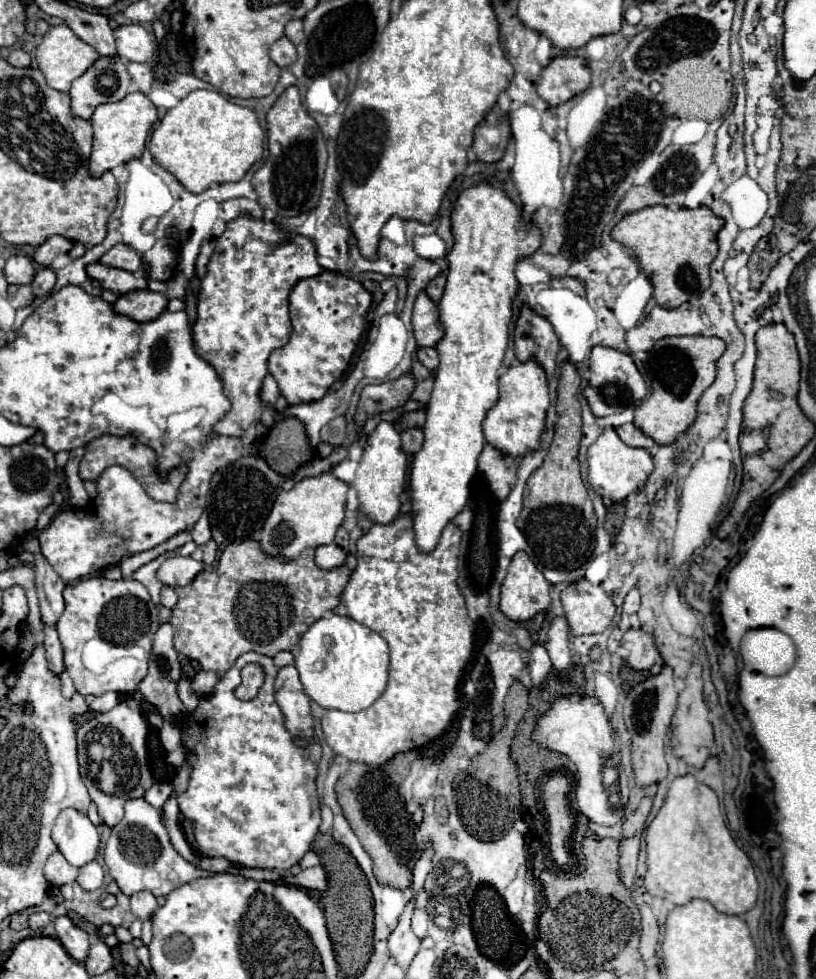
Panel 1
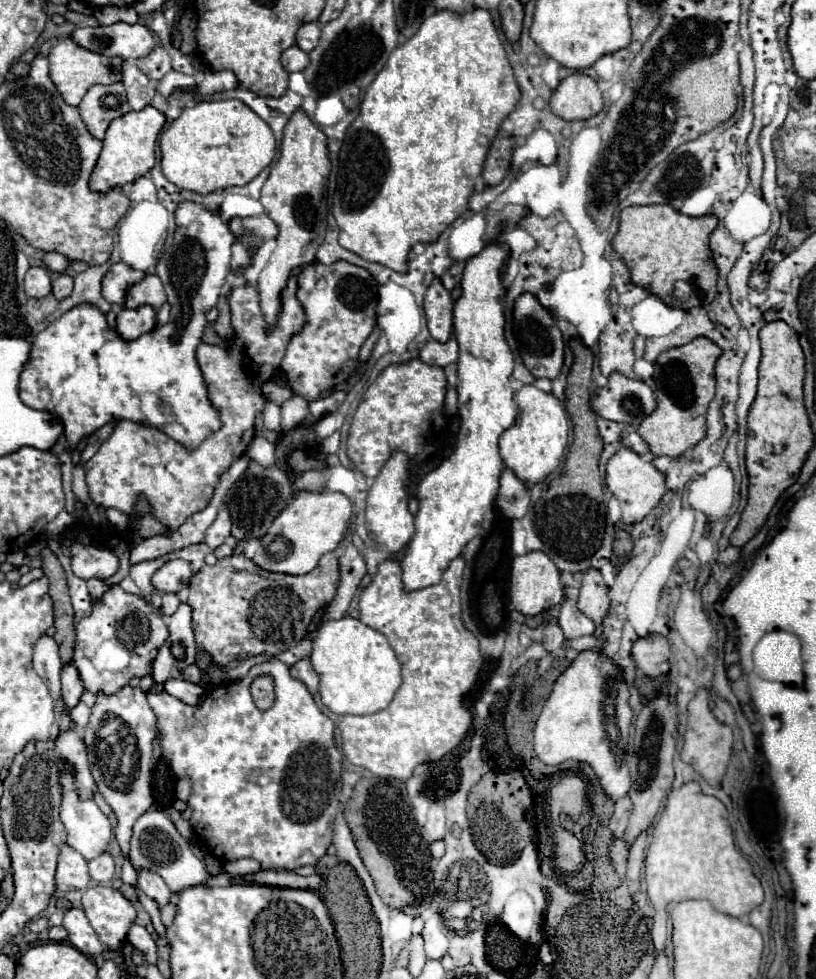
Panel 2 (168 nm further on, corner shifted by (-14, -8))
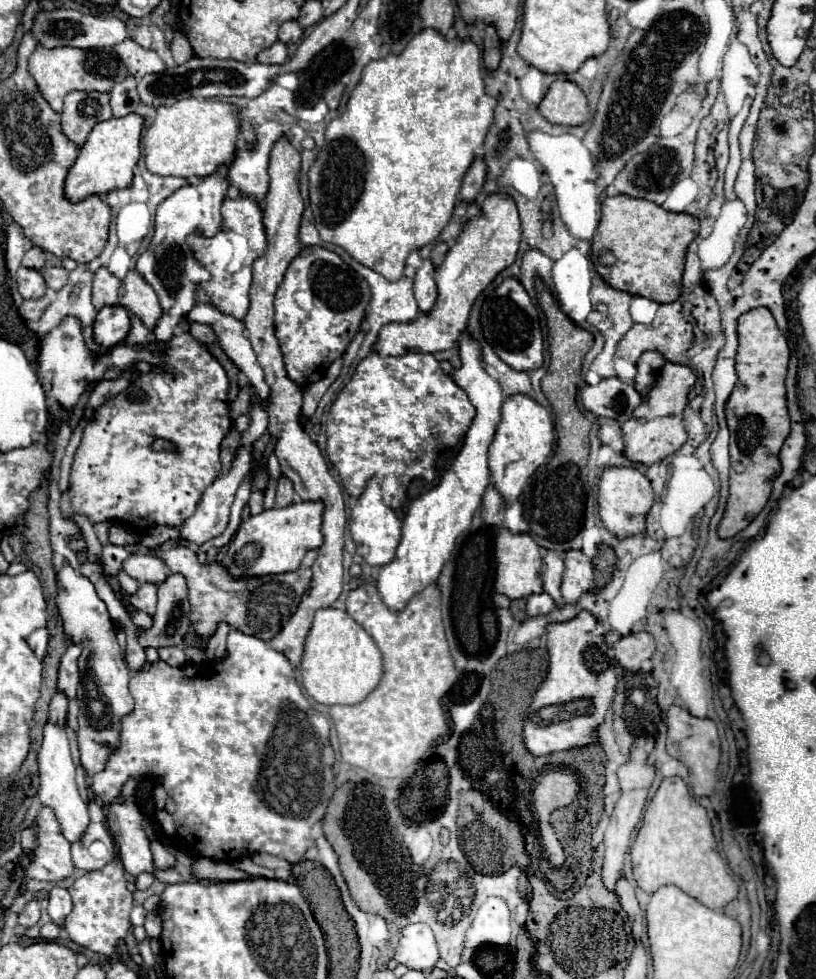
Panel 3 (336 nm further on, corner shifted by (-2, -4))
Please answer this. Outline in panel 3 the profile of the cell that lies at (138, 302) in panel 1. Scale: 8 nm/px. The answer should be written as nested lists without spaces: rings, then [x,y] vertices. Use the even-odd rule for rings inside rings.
[[[104,306],[94,322],[94,340],[102,348],[110,348],[126,338],[130,330],[130,312],[122,306]]]

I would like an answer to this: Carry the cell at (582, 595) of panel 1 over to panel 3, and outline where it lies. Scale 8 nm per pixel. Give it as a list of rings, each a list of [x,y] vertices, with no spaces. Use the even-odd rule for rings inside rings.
[[[580,550],[566,552],[562,584],[560,584],[560,592],[566,598],[566,602],[576,604],[578,598],[590,590],[592,582],[594,582],[592,560]]]

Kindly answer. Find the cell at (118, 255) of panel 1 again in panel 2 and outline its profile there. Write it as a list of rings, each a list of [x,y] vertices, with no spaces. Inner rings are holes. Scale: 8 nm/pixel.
[[[124,262],[112,264],[108,274],[102,280],[102,294],[110,304],[120,304],[124,300],[126,288],[140,282],[144,276],[146,276],[146,272],[134,270]]]

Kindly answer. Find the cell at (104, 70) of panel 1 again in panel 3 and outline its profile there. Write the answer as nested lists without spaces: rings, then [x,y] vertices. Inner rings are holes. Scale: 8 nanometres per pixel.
[[[70,92],[64,98],[64,110],[60,116],[62,116],[60,120],[62,134],[76,146],[82,146],[92,126],[112,118],[112,112],[108,106],[108,94]]]

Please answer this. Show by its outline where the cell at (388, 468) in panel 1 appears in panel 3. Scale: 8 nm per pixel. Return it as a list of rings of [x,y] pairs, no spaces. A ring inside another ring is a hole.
[[[372,478],[364,490],[364,494],[358,498],[352,514],[350,514],[350,534],[356,544],[356,554],[364,558],[364,562],[372,566],[384,566],[390,564],[396,558],[396,548],[400,544],[402,536],[402,522],[396,518],[394,510],[388,508],[382,502],[378,480]]]

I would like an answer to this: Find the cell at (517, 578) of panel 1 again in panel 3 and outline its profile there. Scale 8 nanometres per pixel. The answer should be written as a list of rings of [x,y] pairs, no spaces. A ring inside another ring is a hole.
[[[502,528],[496,536],[494,546],[496,556],[496,592],[508,596],[510,600],[524,598],[528,594],[536,594],[536,590],[542,590],[542,554],[540,546],[534,542],[534,538],[526,532],[514,534],[506,528]]]

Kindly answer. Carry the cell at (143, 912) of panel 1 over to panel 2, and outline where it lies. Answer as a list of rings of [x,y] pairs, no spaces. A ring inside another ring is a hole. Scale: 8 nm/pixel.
[[[138,874],[138,886],[148,898],[156,900],[158,908],[164,908],[170,902],[170,890],[164,886],[164,880],[158,874]]]

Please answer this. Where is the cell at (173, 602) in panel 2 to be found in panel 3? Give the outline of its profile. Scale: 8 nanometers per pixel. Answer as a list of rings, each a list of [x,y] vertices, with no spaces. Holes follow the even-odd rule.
[[[150,582],[140,584],[138,592],[130,596],[130,602],[138,610],[154,614],[154,610],[156,610],[156,584],[150,584]]]

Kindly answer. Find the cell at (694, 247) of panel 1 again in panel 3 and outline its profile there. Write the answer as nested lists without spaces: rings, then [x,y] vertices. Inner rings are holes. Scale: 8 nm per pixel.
[[[612,196],[602,202],[602,218],[592,236],[590,258],[594,270],[616,290],[650,298],[654,302],[674,302],[680,290],[680,278],[684,272],[684,256],[690,242],[696,238],[698,220],[690,214],[666,212],[662,206],[632,198]],[[602,250],[610,250],[616,258],[612,266],[600,262]]]

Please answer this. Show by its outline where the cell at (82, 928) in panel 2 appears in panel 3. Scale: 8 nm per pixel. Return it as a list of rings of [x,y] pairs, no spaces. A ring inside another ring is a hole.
[[[54,886],[50,890],[50,898],[48,898],[48,914],[52,918],[54,924],[62,926],[64,922],[64,916],[68,916],[72,910],[72,898],[70,898],[70,892],[66,888],[60,888],[60,886]]]

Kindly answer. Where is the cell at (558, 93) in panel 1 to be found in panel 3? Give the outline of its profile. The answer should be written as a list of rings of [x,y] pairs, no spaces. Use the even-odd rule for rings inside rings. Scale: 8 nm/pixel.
[[[570,80],[552,82],[548,94],[538,106],[538,112],[548,122],[564,126],[580,126],[590,118],[584,92]]]

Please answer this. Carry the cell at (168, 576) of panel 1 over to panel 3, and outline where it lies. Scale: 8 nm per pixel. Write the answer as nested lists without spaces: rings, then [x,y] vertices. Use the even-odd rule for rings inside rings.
[[[132,554],[122,562],[122,570],[140,584],[160,584],[168,576],[164,562],[156,554]]]

